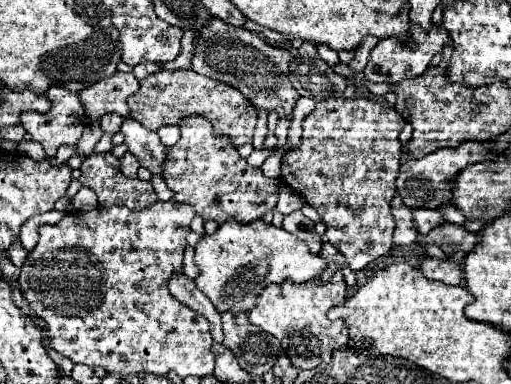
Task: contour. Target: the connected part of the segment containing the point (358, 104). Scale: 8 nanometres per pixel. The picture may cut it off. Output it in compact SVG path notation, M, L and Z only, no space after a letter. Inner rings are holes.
M331 97L317 103L315 111L303 119L301 145L287 151L281 163L281 181L317 209L321 221L327 225L327 241L345 255L355 273L385 255L393 245L391 233L395 221L391 217L391 199L395 195L395 179L401 165L399 133L403 125L403 117L391 105L375 103L371 99Z

